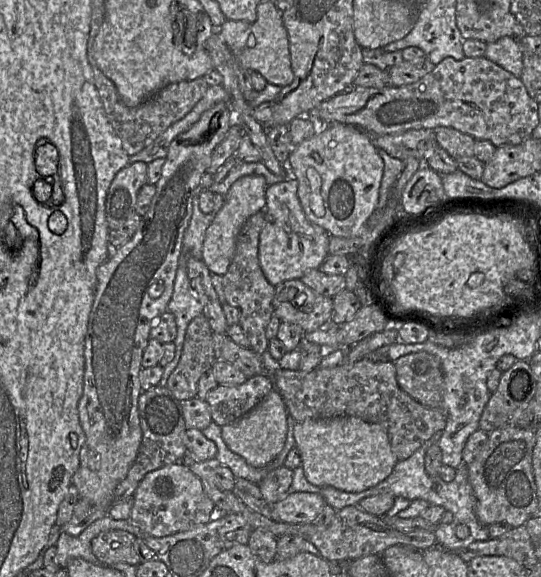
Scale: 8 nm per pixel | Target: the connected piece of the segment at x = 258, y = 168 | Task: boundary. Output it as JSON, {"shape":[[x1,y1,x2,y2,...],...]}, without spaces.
{"shape":[[234,155,214,174,214,182,208,189,213,193,225,196,232,184,246,175,262,175,266,180,267,186,286,179,295,179,292,177,291,170,289,170,288,159,282,164,284,166,284,174,276,175,262,161,245,162]]}

